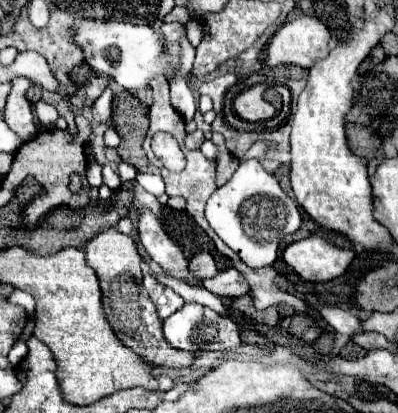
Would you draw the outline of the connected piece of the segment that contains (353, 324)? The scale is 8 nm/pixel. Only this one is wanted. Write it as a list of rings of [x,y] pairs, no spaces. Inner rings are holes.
[[[322,307],[320,315],[326,319],[328,325],[334,327],[336,333],[342,333],[346,337],[354,337],[358,333],[364,333],[362,319],[358,319],[356,315],[344,311],[340,307]]]

